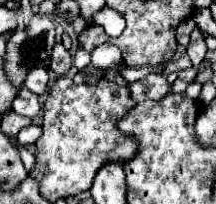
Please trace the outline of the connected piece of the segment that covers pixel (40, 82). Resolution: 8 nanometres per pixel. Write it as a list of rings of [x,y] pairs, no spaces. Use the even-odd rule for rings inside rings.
[[[31,68],[31,70],[27,72],[25,86],[27,86],[31,92],[35,92],[35,94],[41,96],[41,94],[45,92],[45,88],[47,88],[47,80],[49,80],[47,68]]]

